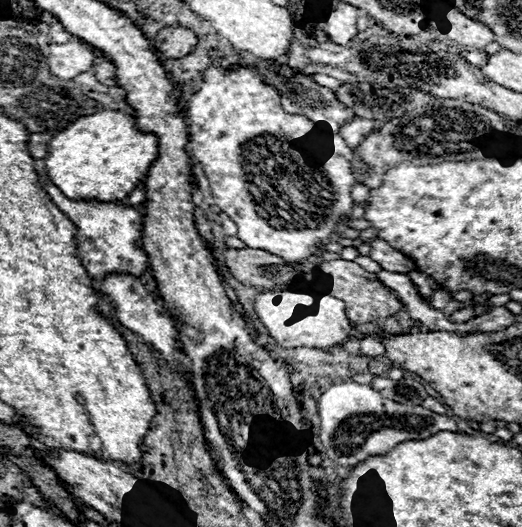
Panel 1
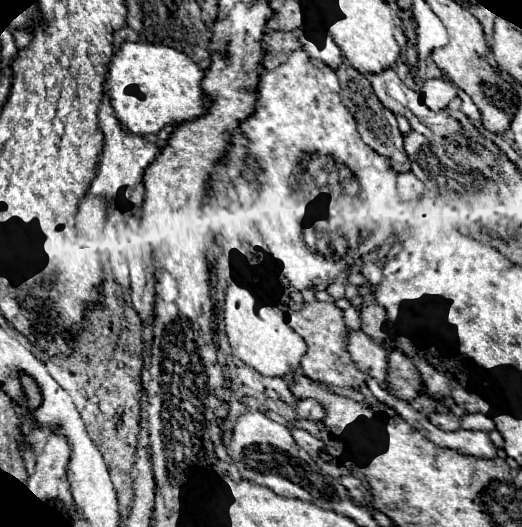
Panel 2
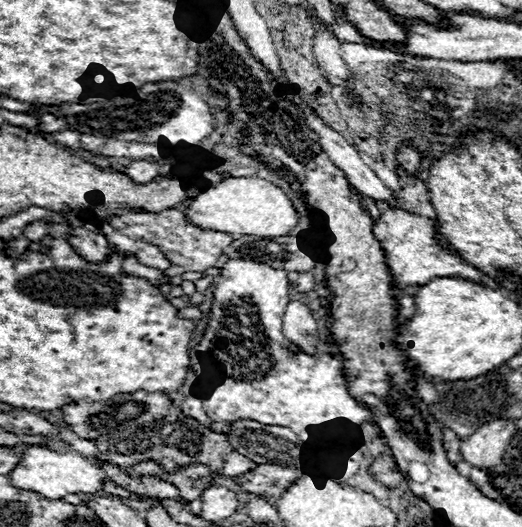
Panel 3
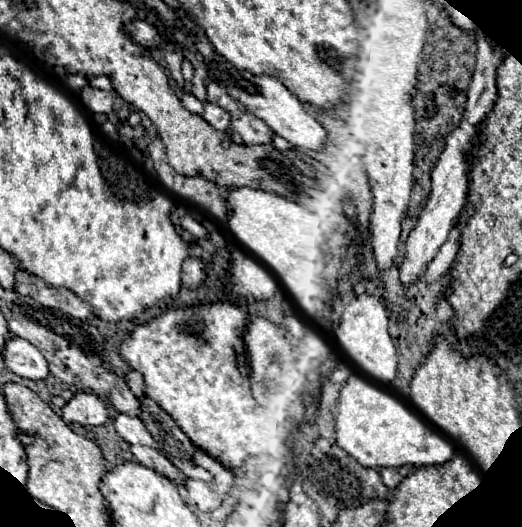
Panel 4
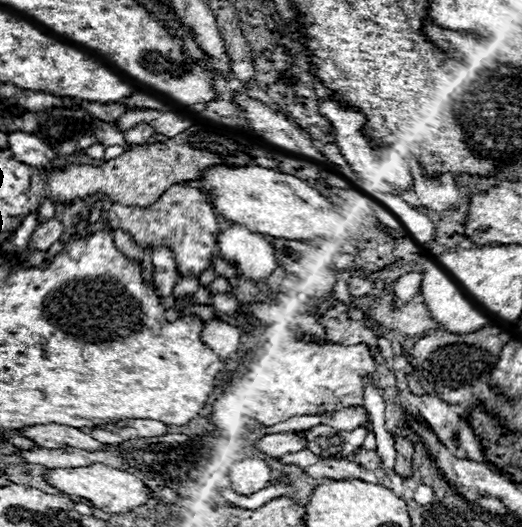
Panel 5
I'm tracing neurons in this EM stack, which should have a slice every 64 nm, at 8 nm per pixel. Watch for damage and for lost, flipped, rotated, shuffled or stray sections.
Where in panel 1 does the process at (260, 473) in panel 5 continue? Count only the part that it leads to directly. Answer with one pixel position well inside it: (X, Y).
(340, 25)

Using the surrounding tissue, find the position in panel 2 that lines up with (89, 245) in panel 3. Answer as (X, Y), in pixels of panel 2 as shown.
(398, 381)

